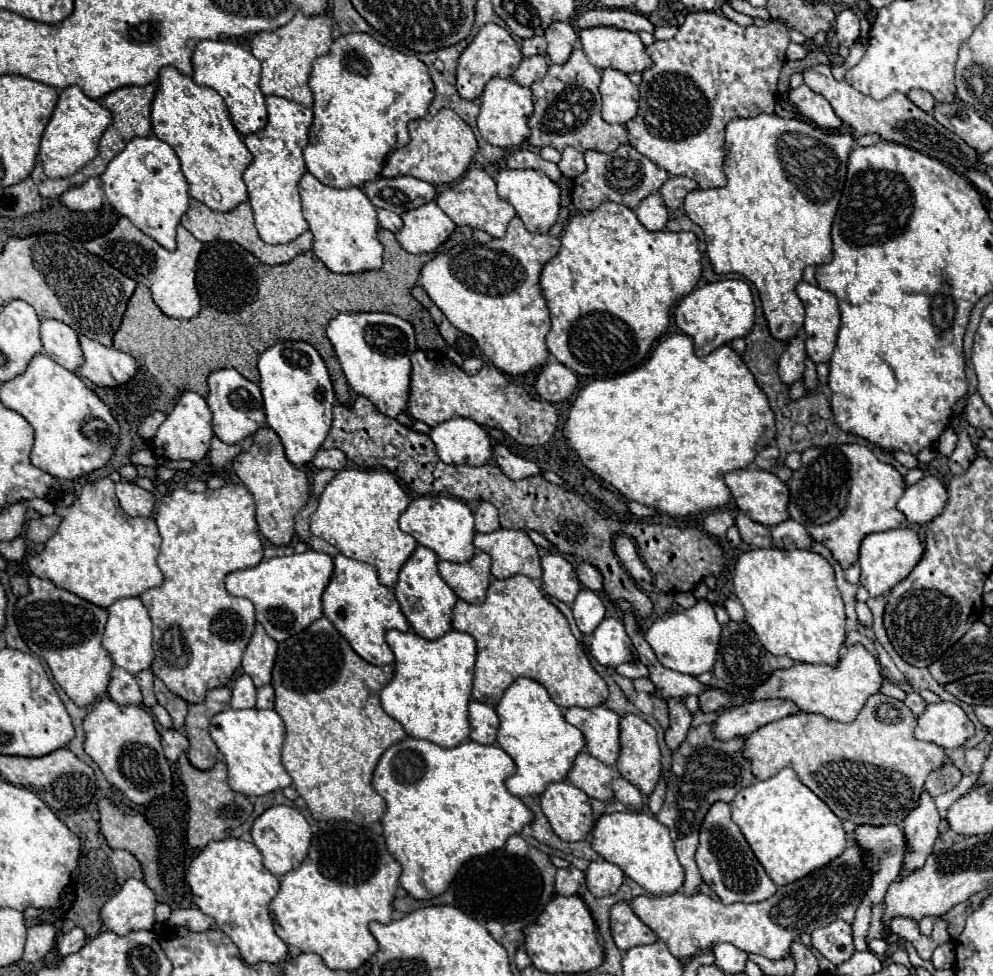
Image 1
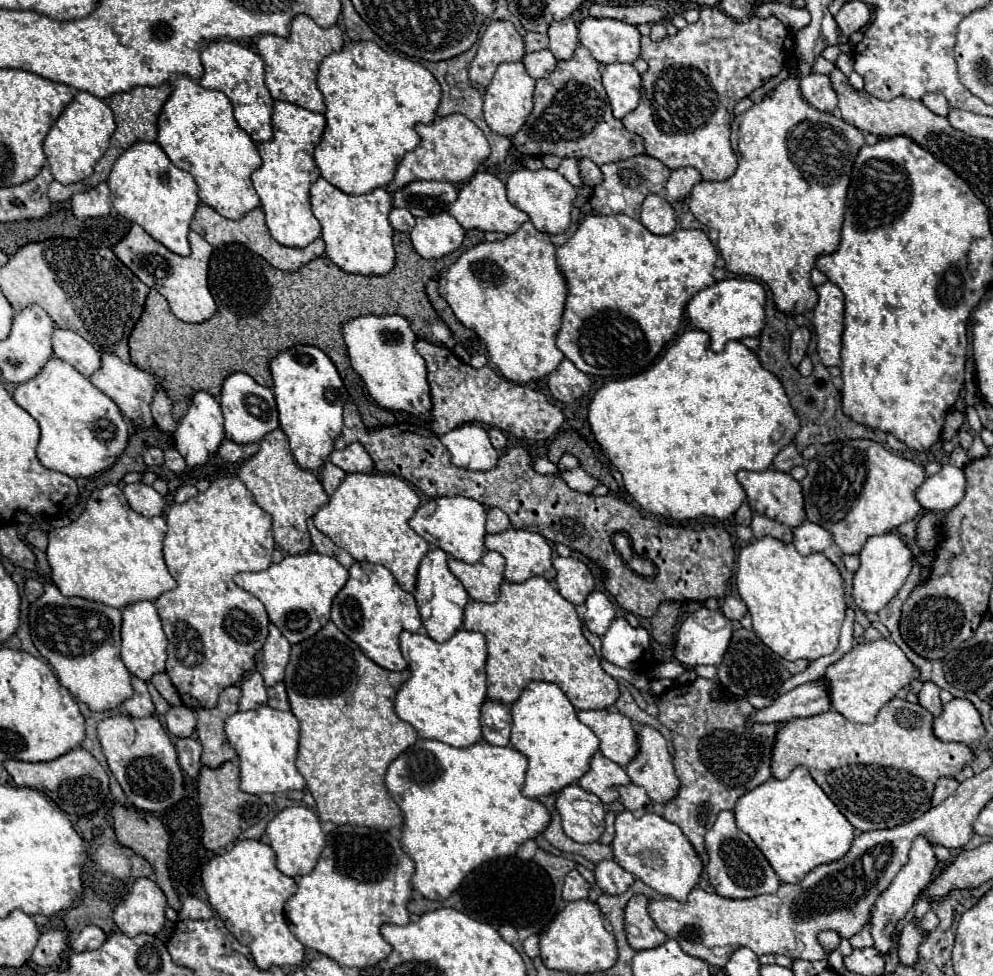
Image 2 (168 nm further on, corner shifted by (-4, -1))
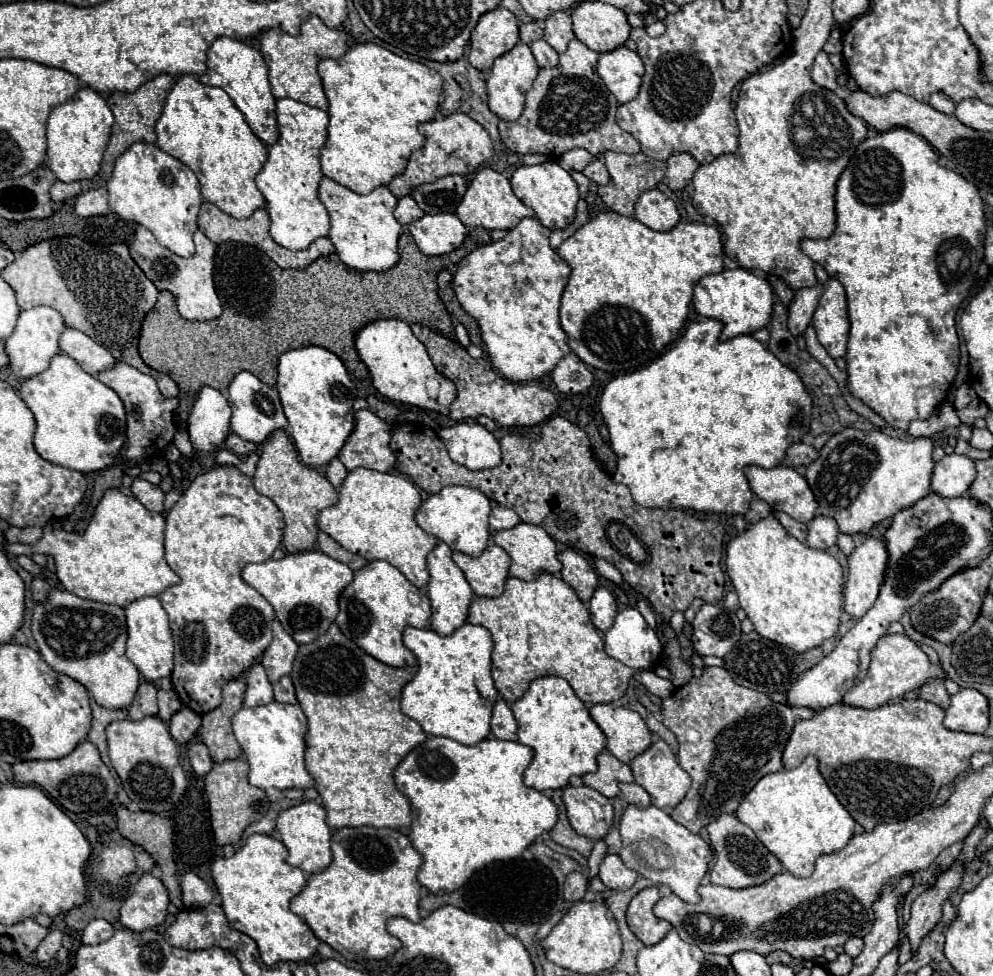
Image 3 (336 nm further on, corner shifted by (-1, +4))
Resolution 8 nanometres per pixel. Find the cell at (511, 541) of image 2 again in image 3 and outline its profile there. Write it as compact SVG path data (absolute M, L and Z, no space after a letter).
M518 523L512 529L502 529L494 535L494 543L510 555L512 577L534 581L540 573L558 575L562 569L554 539L538 525Z

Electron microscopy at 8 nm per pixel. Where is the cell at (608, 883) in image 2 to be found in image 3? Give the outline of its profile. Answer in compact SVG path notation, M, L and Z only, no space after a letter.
M608 853L602 861L602 865L600 865L598 877L610 889L630 889L636 883L638 873L628 869L624 865L624 861L620 859L620 855L610 855Z

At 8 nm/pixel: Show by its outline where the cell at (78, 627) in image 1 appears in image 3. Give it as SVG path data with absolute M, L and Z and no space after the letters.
M52 589L44 603L34 607L32 635L44 661L58 673L80 681L98 705L106 709L128 709L140 685L136 665L126 657L126 617L118 605L80 599L68 591Z

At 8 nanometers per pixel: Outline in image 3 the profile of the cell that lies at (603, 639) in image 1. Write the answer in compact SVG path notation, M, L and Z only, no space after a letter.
M632 607L618 611L614 625L604 635L604 643L610 657L632 669L654 669L662 655L660 639Z

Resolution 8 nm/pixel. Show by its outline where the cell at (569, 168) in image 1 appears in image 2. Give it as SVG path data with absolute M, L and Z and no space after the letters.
M581 158L579 160L579 172L581 172L581 178L583 178L583 184L587 186L597 186L601 182L601 170L599 166L595 166L591 160L587 158Z

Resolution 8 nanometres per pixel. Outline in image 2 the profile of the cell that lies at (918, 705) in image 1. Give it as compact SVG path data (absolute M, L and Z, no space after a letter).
M925 682L923 688L921 688L921 692L917 694L917 698L919 698L919 704L921 704L925 710L929 710L933 716L939 716L939 714L941 714L943 704L941 704L941 700L939 700L939 688L937 688L935 684Z

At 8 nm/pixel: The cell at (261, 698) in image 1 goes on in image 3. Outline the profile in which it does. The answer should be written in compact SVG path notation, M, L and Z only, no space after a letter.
M282 677L278 683L274 683L274 699L280 703L296 703L296 693L290 677Z

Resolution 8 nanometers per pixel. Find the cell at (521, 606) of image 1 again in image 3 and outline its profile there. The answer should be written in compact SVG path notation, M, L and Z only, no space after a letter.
M542 573L536 581L508 577L500 597L472 599L468 621L492 633L492 677L506 701L518 701L534 679L556 675L566 679L586 705L612 703L622 699L634 673L634 669L606 655L604 639L594 629L586 605L562 577L550 573Z

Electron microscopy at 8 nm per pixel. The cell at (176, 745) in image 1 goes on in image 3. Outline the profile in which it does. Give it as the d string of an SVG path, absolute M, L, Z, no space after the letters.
M192 741L190 749L188 749L188 759L190 759L192 769L198 775L206 775L212 769L212 765L214 765L214 761L210 759L210 753L208 753L208 749L206 749L204 743L194 743Z

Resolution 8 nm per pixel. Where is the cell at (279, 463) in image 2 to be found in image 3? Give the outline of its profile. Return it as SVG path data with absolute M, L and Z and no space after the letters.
M274 431L268 441L264 441L260 451L260 461L254 473L254 487L258 493L270 497L276 507L284 513L284 539L282 545L288 553L300 553L306 549L314 549L316 537L318 537L318 525L316 515L338 503L338 491L332 487L332 483L320 475L316 469L304 465L298 459L298 451L286 431Z

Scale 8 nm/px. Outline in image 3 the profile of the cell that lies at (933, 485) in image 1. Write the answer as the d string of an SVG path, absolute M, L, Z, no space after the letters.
M952 453L936 463L930 487L936 495L960 497L960 495L966 495L974 477L976 477L974 459Z

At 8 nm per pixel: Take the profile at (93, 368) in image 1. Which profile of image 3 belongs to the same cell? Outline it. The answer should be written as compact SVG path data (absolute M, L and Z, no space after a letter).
M116 363L112 369L106 369L96 375L104 385L114 389L118 397L124 401L126 407L126 417L128 417L128 449L126 457L130 461L142 461L150 455L164 455L166 447L172 445L176 427L174 427L174 409L178 407L178 397L166 399L154 381L154 377L140 373L128 363Z

